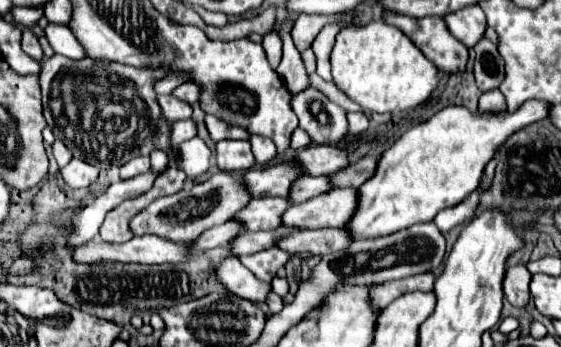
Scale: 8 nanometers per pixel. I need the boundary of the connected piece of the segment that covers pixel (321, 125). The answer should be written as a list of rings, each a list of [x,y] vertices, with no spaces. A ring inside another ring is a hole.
[[[309,87],[293,95],[293,111],[299,117],[299,127],[305,129],[313,143],[339,143],[349,131],[347,111],[327,99],[319,89]]]

